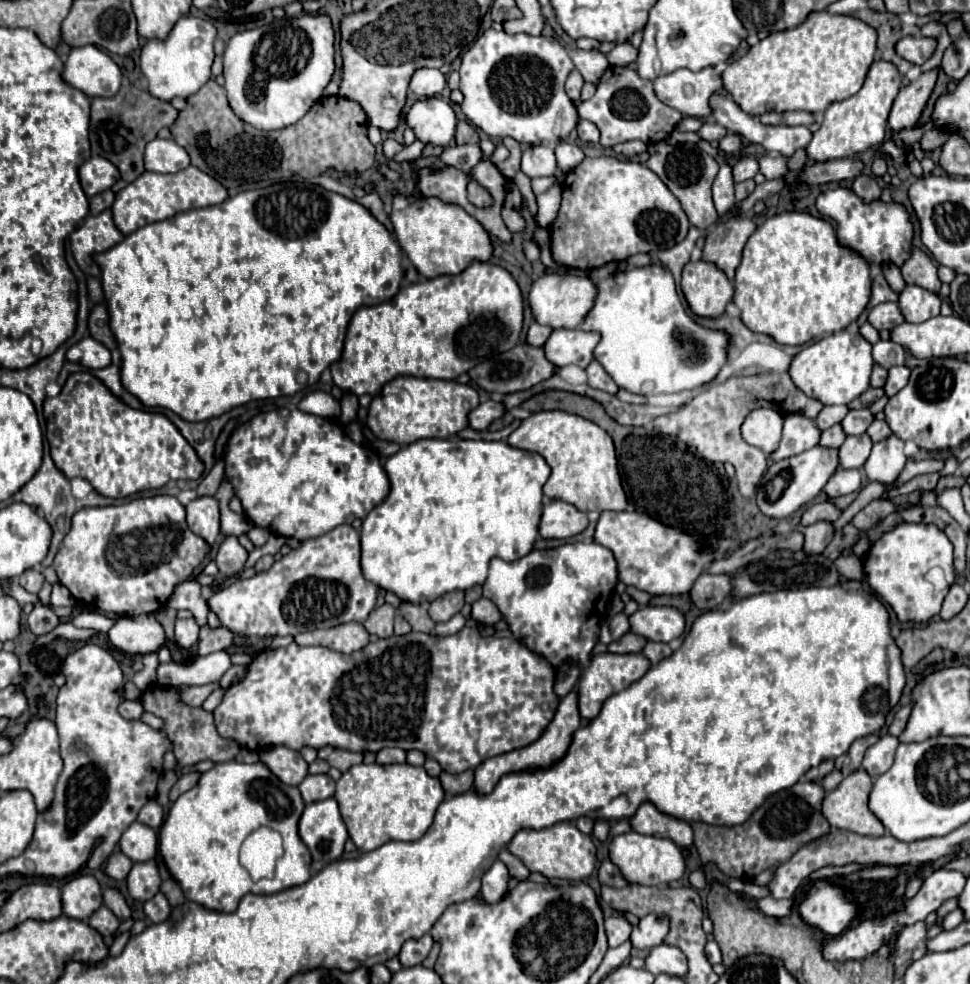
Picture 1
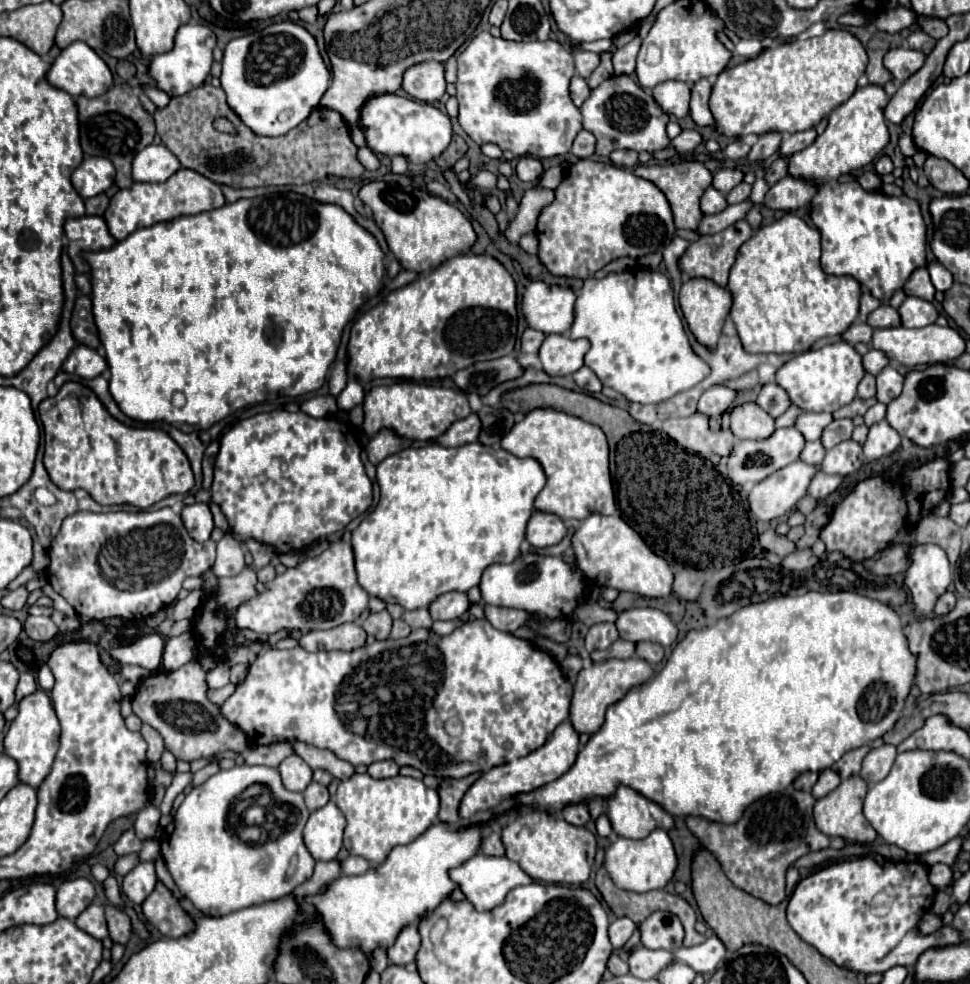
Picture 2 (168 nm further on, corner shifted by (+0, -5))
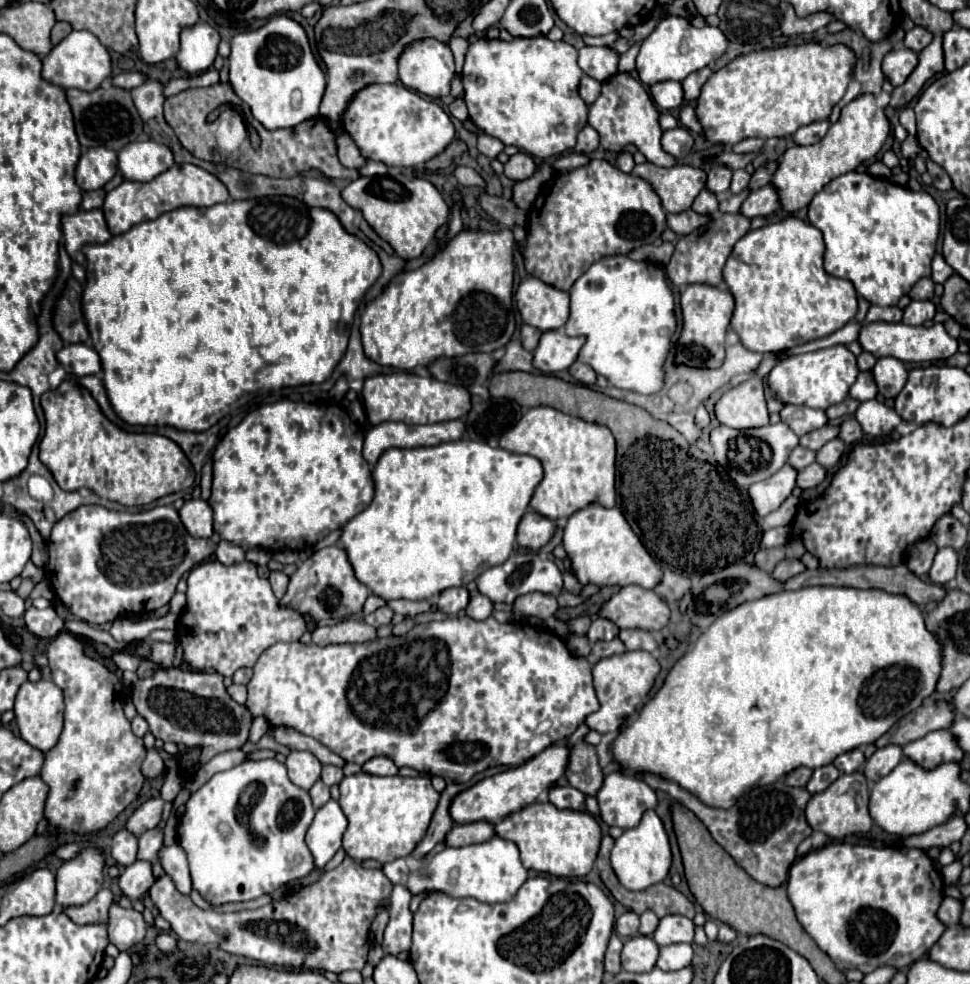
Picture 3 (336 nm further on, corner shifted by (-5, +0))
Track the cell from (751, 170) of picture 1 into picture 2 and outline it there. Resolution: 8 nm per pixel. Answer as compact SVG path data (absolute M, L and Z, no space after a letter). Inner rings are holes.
M722 168L722 170L718 170L718 172L714 174L714 178L712 178L712 186L714 186L718 192L728 194L736 184L742 182L742 176L744 176L744 174L742 174L740 170Z

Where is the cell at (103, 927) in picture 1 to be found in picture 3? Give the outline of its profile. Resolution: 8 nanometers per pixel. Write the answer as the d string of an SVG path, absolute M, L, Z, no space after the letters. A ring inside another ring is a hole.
M99 889L99 893L81 907L67 907L65 913L77 923L77 925L105 925L107 923L107 911L113 903L113 893L109 889Z

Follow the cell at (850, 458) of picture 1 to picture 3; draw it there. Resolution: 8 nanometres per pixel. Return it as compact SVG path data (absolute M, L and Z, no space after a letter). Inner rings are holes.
M833 439L829 443L825 443L819 451L817 451L817 463L827 467L827 469L833 469L841 463L841 459L849 453L849 445L843 443L841 439Z

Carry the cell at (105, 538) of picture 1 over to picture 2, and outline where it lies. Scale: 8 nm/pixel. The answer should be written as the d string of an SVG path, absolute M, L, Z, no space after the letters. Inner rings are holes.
M170 508L160 510L138 510L138 512L76 512L62 522L54 544L48 548L50 566L46 578L50 586L76 610L78 616L86 616L90 620L106 620L112 616L124 620L144 620L156 614L160 608L170 606L178 592L182 590L182 582L188 576L202 576L212 568L216 556L216 544L196 542L186 532L178 514Z

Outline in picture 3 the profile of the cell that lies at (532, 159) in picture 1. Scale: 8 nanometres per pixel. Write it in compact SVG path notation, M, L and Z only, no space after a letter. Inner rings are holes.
M517 153L505 163L505 175L513 181L529 179L537 171L537 163L527 153Z

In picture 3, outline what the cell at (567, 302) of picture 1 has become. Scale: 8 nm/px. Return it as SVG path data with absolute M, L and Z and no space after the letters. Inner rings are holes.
M537 277L519 285L515 301L523 321L541 331L561 329L569 319L569 293L543 283Z

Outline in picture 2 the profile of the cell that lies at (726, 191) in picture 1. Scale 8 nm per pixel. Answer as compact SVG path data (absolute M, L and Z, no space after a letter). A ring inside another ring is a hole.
M706 188L706 192L702 194L702 200L700 200L700 208L704 214L716 214L716 212L722 212L724 208L728 206L726 198L722 192L718 192L716 188Z

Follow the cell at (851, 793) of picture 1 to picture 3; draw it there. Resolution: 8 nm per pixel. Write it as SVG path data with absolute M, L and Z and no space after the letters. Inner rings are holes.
M859 771L851 775L841 775L825 791L815 793L811 797L811 803L807 803L807 821L815 831L823 831L833 839L843 839L853 833L867 833L873 825L871 815L867 811L867 801L869 801L869 789L865 775Z

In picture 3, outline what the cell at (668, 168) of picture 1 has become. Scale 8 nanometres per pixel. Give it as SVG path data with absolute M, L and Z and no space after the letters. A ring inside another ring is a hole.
M641 163L635 165L633 175L651 183L667 213L683 213L691 209L695 197L707 181L707 173L691 165L675 165L665 169L653 163Z

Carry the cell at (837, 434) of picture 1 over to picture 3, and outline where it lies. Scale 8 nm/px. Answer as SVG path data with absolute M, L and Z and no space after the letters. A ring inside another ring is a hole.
M799 445L799 447L795 447L795 451L791 451L789 465L793 465L795 469L805 469L807 465L811 465L815 461L817 461L817 453Z

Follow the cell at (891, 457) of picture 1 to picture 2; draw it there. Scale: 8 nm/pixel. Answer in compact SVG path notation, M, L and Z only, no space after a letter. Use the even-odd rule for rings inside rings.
M886 420L868 426L868 438L864 446L864 456L868 462L874 462L882 456L890 456L898 448L900 448L900 434Z

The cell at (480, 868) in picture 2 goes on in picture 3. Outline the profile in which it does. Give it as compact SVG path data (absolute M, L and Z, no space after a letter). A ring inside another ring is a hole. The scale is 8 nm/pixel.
M495 837L483 845L471 847L447 847L435 857L431 857L419 871L409 875L409 889L411 893L435 889L443 891L451 897L473 897L481 903L505 903L515 897L519 887L527 881L527 869L519 859L519 851L515 843Z

